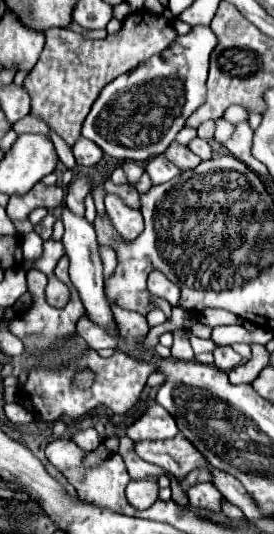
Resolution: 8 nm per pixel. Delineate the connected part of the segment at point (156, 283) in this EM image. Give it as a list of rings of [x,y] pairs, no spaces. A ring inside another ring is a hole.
[[[153,270],[147,279],[147,289],[150,290],[152,296],[158,296],[158,298],[164,298],[172,304],[176,304],[180,300],[180,290],[174,282],[170,282],[162,272]]]

